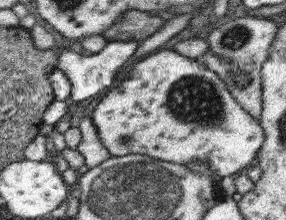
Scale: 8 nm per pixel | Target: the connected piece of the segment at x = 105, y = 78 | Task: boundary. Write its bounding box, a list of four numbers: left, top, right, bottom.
[58,40,140,101]

